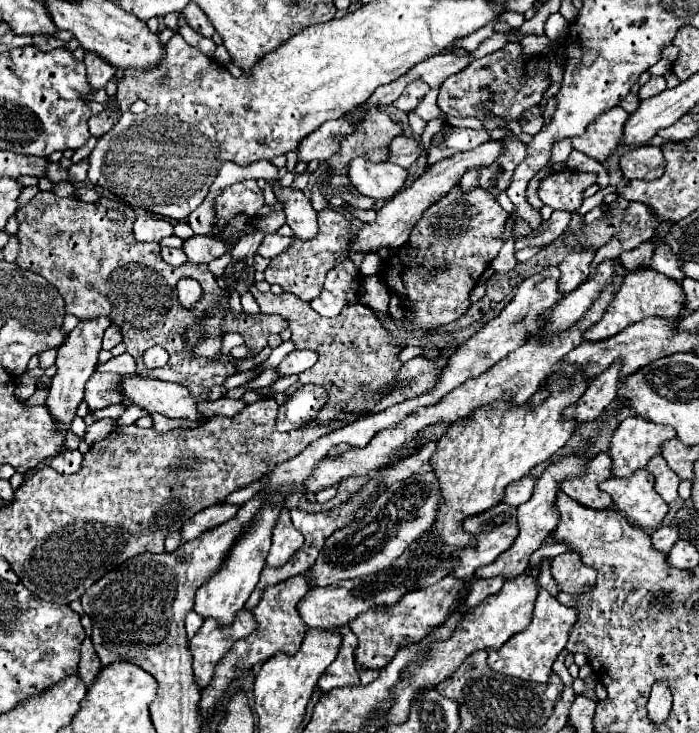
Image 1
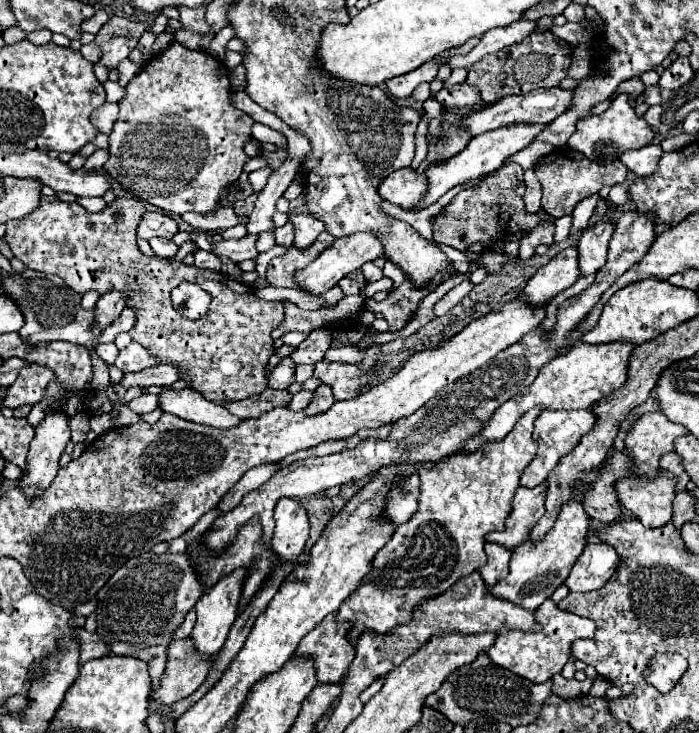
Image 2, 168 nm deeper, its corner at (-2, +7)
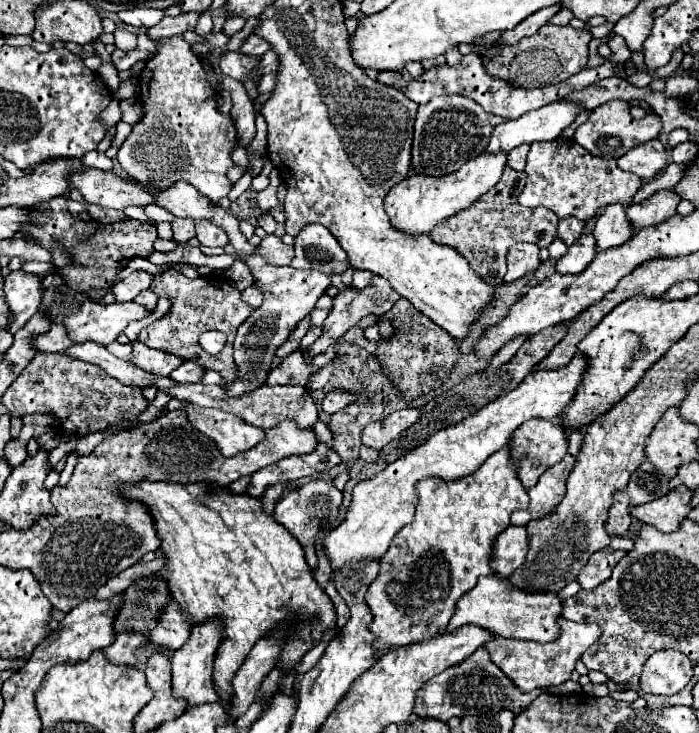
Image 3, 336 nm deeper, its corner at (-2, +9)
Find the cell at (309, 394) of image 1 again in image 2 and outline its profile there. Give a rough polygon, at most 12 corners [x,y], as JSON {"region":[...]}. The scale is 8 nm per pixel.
{"region":[[327,384],[315,390],[307,416],[323,414],[333,406],[333,390]]}

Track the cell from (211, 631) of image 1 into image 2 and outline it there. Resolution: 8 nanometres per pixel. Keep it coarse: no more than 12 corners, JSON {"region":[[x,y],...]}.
{"region":[[173,640],[149,708],[193,694],[213,668],[191,640]]}

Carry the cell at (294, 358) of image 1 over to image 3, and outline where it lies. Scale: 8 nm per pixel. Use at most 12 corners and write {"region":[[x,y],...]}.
{"region":[[383,276],[333,298],[307,360],[325,352],[363,316],[383,316],[399,300]]}

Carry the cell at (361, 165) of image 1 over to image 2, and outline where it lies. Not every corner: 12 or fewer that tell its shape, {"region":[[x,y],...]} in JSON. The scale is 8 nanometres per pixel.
{"region":[[411,168],[391,172],[379,196],[411,210],[427,192],[427,176]]}

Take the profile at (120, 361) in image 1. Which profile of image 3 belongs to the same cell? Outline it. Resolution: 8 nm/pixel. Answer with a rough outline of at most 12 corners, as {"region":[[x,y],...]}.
{"region":[[133,342],[131,362],[151,374],[169,376],[181,360]]}

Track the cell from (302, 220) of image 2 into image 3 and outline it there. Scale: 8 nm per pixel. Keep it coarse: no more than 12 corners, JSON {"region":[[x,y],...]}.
{"region":[[321,224],[295,238],[293,268],[343,274],[347,254]]}

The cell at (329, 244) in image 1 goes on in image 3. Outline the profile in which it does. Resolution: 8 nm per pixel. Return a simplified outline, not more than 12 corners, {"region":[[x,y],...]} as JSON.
{"region":[[257,284],[247,286],[243,300],[251,306],[263,302],[263,290]]}

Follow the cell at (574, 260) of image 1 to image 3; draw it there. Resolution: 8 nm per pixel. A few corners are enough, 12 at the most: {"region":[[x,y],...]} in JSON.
{"region":[[609,204],[591,234],[597,254],[631,238],[623,204]]}

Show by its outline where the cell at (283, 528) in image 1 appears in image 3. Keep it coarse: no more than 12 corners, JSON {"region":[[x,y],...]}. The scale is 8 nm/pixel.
{"region":[[313,480],[277,504],[273,518],[317,566],[315,534],[335,518],[341,492]]}

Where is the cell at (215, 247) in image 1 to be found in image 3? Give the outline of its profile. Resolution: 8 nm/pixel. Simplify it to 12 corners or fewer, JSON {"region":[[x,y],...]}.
{"region":[[265,236],[255,252],[273,266],[289,266],[293,246]]}

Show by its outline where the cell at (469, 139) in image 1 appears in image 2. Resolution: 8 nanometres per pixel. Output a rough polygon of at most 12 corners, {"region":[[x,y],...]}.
{"region":[[537,88],[463,118],[471,134],[549,124],[573,90]]}

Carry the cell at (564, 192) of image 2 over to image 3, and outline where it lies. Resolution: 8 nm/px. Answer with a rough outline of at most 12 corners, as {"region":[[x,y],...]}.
{"region":[[569,138],[531,144],[519,204],[589,220],[639,176]]}

